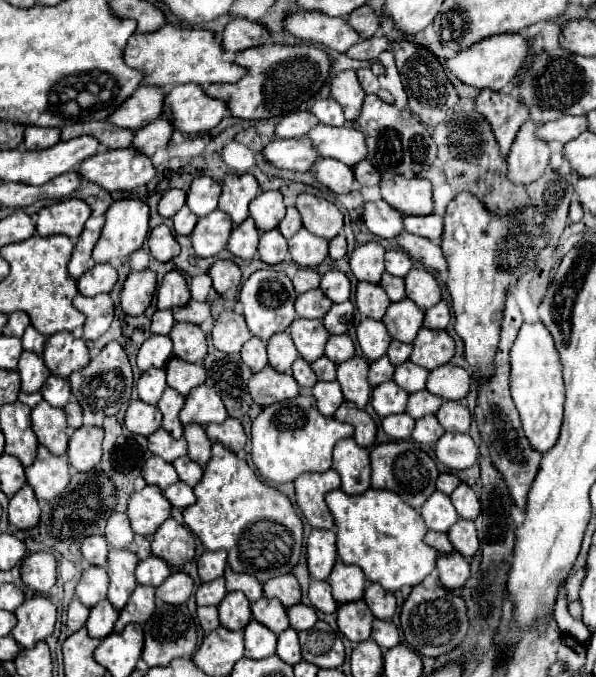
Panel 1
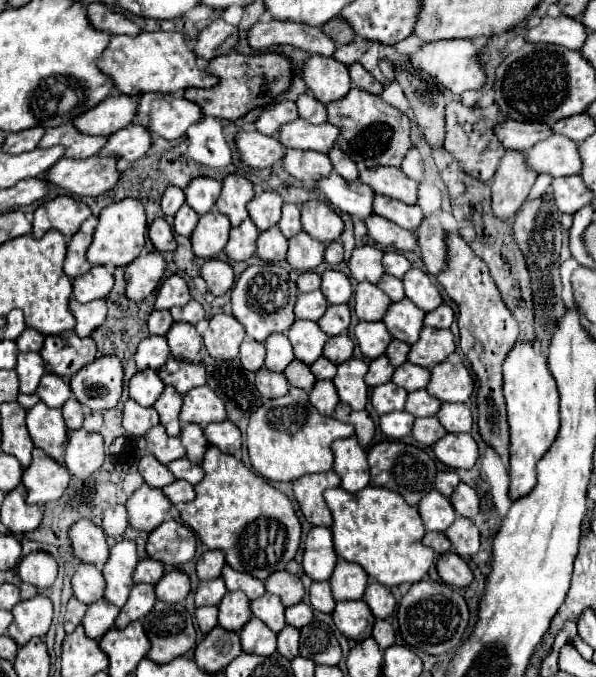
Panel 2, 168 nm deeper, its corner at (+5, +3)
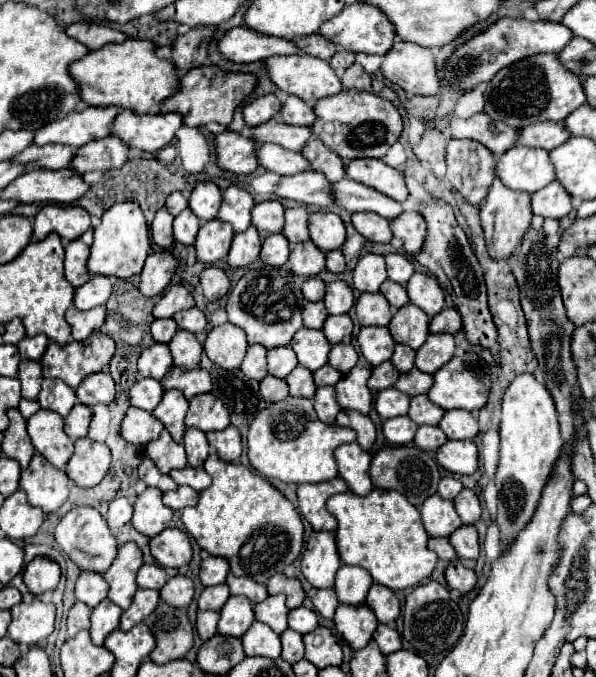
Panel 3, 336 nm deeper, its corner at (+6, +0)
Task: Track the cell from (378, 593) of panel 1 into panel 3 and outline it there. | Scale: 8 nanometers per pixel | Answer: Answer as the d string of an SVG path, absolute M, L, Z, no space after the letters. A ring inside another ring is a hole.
M372 584L368 598L366 598L366 604L374 610L374 614L380 622L394 622L400 614L398 596L390 588L380 586L380 584Z

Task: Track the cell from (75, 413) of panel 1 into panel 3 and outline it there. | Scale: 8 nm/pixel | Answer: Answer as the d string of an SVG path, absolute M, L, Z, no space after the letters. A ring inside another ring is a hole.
M78 402L70 410L70 414L64 418L64 422L66 422L64 430L72 438L72 442L76 442L76 440L80 440L80 438L84 438L88 434L90 420L92 420L92 410L88 406L84 406L84 404Z

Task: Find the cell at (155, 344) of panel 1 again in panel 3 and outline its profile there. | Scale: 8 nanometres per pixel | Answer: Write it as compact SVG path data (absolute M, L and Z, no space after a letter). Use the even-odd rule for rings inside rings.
M152 344L138 358L138 372L142 378L162 380L170 368L172 368L172 356L166 344Z

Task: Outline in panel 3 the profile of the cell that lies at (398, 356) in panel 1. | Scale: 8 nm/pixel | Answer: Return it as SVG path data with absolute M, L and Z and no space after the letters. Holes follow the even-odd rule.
M396 344L396 350L390 360L398 370L408 372L414 368L414 356L416 356L416 350L412 350L410 346L404 346L404 344Z

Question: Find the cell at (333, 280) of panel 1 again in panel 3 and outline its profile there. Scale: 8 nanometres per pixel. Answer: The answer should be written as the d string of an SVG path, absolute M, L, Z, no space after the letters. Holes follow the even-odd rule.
M330 282L326 286L326 296L324 296L324 304L328 308L330 314L348 314L350 308L354 306L354 294L352 288L346 282Z

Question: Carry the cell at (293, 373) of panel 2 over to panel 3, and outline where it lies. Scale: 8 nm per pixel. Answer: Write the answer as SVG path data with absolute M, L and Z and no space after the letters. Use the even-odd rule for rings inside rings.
M296 366L288 378L286 378L288 386L290 386L290 396L300 396L300 398L314 398L316 392L316 384L312 380L312 372L304 366Z

